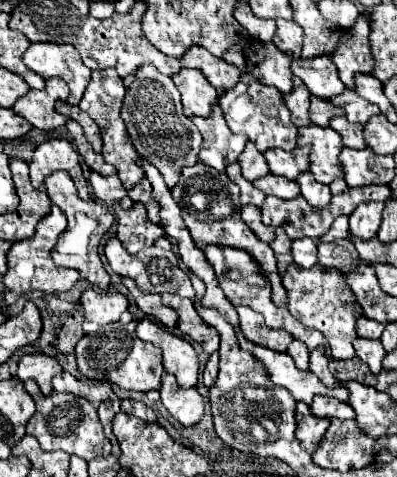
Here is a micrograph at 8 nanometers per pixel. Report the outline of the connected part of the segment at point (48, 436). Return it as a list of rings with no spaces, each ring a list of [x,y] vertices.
[[[32,380],[24,382],[24,388],[36,402],[36,414],[30,418],[30,422],[26,426],[26,434],[34,436],[40,442],[42,450],[46,450],[46,452],[64,450],[64,452],[80,456],[84,460],[110,456],[110,440],[104,436],[102,424],[98,420],[98,412],[88,400],[74,396],[74,394],[44,396],[40,392],[38,384]]]

